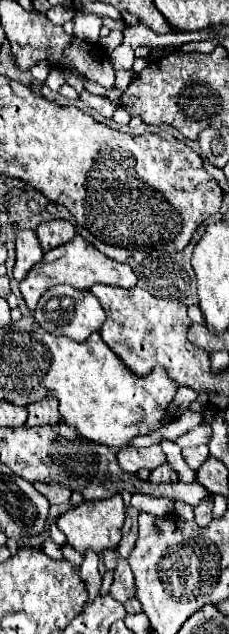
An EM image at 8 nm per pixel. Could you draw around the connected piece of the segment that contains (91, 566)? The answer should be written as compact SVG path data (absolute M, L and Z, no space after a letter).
M87 550L83 554L83 562L79 566L79 576L85 582L85 588L89 592L89 600L95 600L95 596L99 594L99 586L101 586L101 574L97 570L97 562L99 562L99 554Z

